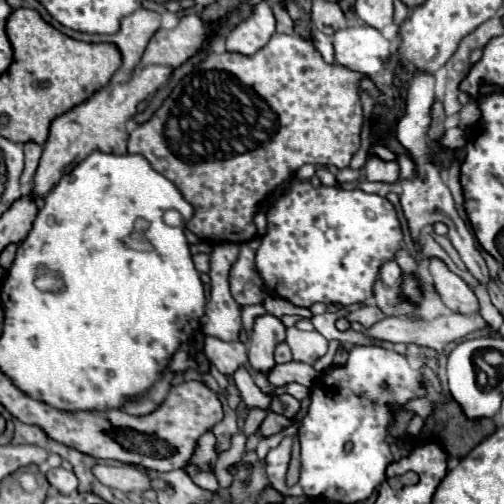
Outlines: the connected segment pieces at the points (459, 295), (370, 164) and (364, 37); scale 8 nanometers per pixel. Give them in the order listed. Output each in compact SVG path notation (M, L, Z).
M430 258L428 260L428 272L432 276L434 288L440 294L442 302L460 314L468 314L478 310L478 300L472 292L472 288L456 276L440 258Z
M368 154L364 170L366 170L366 180L370 180L370 182L390 182L390 184L394 184L398 180L398 172L400 172L396 162L384 162L376 154Z
M350 26L334 36L336 64L374 76L388 68L390 42L370 26Z

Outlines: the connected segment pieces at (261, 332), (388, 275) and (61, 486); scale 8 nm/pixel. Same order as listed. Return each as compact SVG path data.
M262 314L256 318L254 328L248 336L248 362L252 368L262 370L264 374L276 364L274 348L286 340L286 326L280 318L272 314Z
M390 260L382 264L382 270L378 274L378 282L374 284L374 302L376 306L390 316L400 316L400 314L412 314L418 308L410 306L410 304L400 304L398 302L398 288L400 288L400 266Z
M62 466L58 468L52 468L48 474L48 482L62 494L74 494L76 488L78 488L78 478L74 472L70 470L64 470Z

